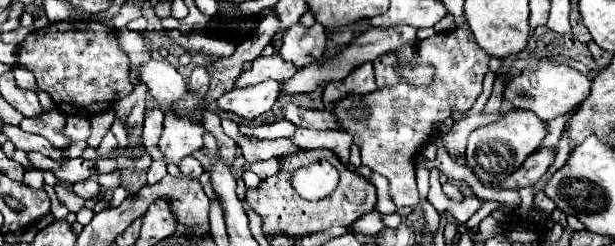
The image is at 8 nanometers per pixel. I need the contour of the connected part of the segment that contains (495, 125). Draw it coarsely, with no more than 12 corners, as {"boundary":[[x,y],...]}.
{"boundary":[[510,110],[470,134],[468,166],[502,182],[540,148],[546,122]]}

